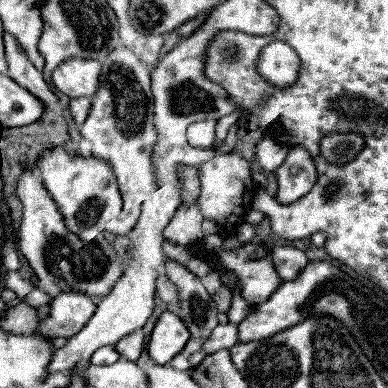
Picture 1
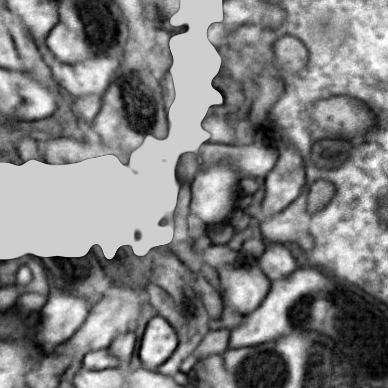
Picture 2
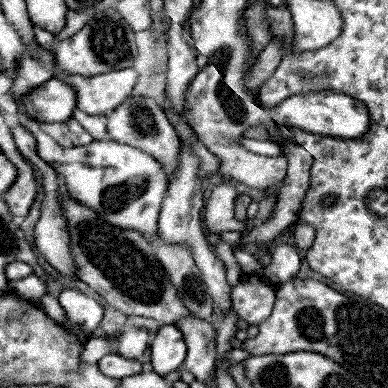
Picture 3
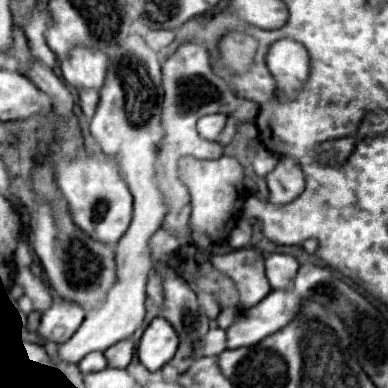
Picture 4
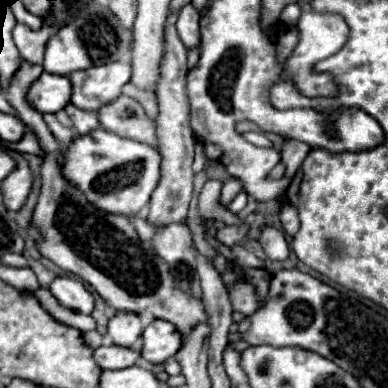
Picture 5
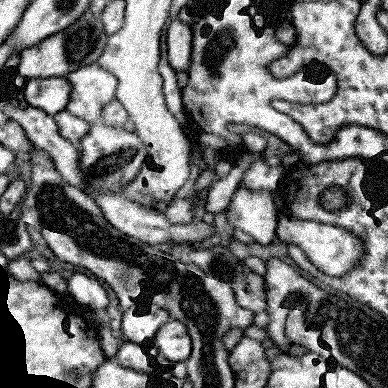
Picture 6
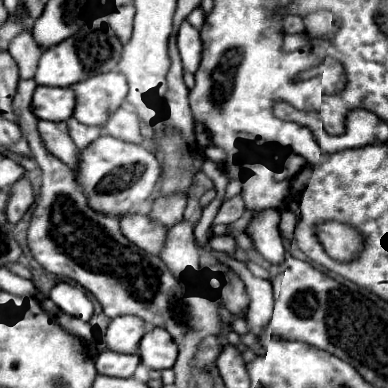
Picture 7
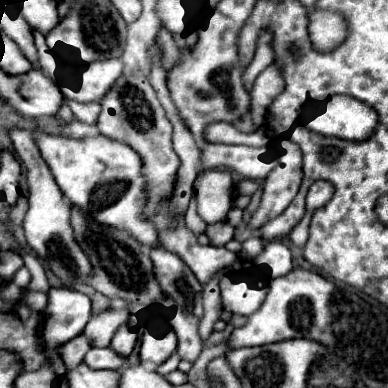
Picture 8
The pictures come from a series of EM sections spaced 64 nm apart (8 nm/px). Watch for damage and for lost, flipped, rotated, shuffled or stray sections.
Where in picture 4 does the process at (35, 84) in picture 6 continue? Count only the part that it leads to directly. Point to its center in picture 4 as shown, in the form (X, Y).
(7, 94)

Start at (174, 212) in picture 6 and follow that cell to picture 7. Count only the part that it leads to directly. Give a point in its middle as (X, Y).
(182, 256)

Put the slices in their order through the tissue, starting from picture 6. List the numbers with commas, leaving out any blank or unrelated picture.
6, 7, 5, 3, 8, 2, 1, 4

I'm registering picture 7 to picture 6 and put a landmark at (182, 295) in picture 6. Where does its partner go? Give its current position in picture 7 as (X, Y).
(168, 302)

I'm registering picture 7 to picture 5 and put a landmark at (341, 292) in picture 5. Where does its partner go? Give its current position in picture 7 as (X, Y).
(343, 283)

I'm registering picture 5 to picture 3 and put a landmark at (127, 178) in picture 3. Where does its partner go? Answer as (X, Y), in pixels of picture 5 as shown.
(117, 170)

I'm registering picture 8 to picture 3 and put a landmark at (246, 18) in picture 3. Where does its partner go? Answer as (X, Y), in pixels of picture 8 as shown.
(256, 26)

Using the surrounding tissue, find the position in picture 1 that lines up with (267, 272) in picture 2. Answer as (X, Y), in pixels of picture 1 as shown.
(277, 266)

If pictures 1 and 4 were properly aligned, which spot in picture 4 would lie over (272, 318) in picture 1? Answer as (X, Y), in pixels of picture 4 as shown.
(262, 324)

